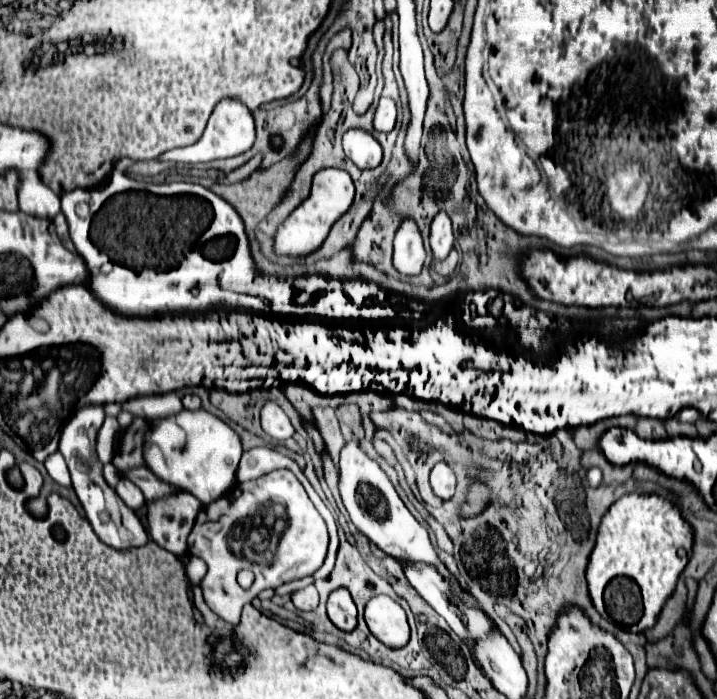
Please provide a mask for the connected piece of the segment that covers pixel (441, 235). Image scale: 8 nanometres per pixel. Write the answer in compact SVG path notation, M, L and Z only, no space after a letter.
M439 212L433 222L431 222L431 234L429 234L429 244L433 252L433 260L445 260L453 248L453 230L451 230L451 220L447 214Z

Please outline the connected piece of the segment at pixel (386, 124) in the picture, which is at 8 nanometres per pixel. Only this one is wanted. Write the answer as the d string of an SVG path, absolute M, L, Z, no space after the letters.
M381 98L375 114L375 130L391 132L397 122L397 104L393 98Z

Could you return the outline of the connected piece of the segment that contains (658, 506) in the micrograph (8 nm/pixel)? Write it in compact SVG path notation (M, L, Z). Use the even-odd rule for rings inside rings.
M625 494L623 498L619 498L603 516L597 544L587 566L587 582L595 608L605 616L605 586L615 576L629 576L639 584L645 606L641 620L633 624L633 632L645 632L647 628L651 628L665 600L675 590L683 568L687 566L687 560L681 560L677 556L679 548L693 548L693 526L681 516L681 510L673 500L661 498L657 494Z

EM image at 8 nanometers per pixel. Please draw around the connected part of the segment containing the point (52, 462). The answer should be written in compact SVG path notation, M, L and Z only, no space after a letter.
M55 452L51 454L47 460L45 460L45 468L47 472L51 474L51 478L61 484L61 486L71 486L71 478L69 478L69 470L67 470L67 464L65 464L65 458Z

